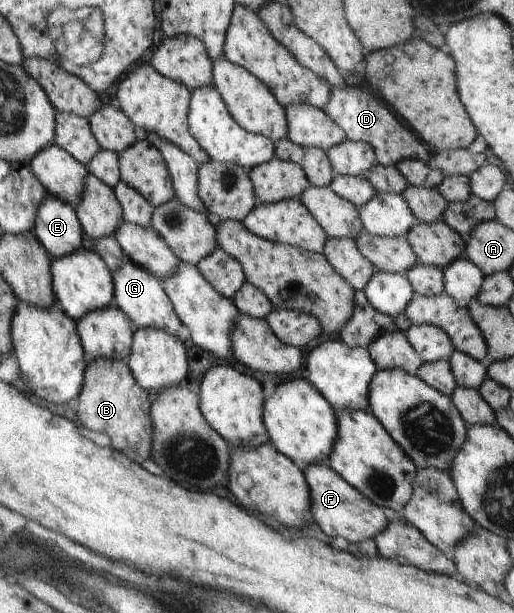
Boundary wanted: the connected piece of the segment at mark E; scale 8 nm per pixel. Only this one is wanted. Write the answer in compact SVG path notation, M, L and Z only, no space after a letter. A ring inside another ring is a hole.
M47 194L39 204L33 233L51 258L70 254L82 246L82 226L72 205Z

